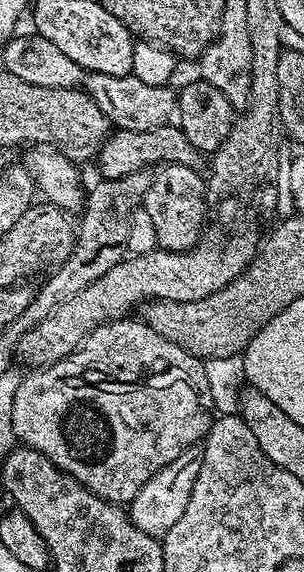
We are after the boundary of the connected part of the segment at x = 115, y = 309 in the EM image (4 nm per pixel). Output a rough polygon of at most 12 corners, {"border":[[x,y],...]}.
{"border":[[251,230],[124,257],[19,341],[59,362],[156,298],[205,300],[254,260]]}

